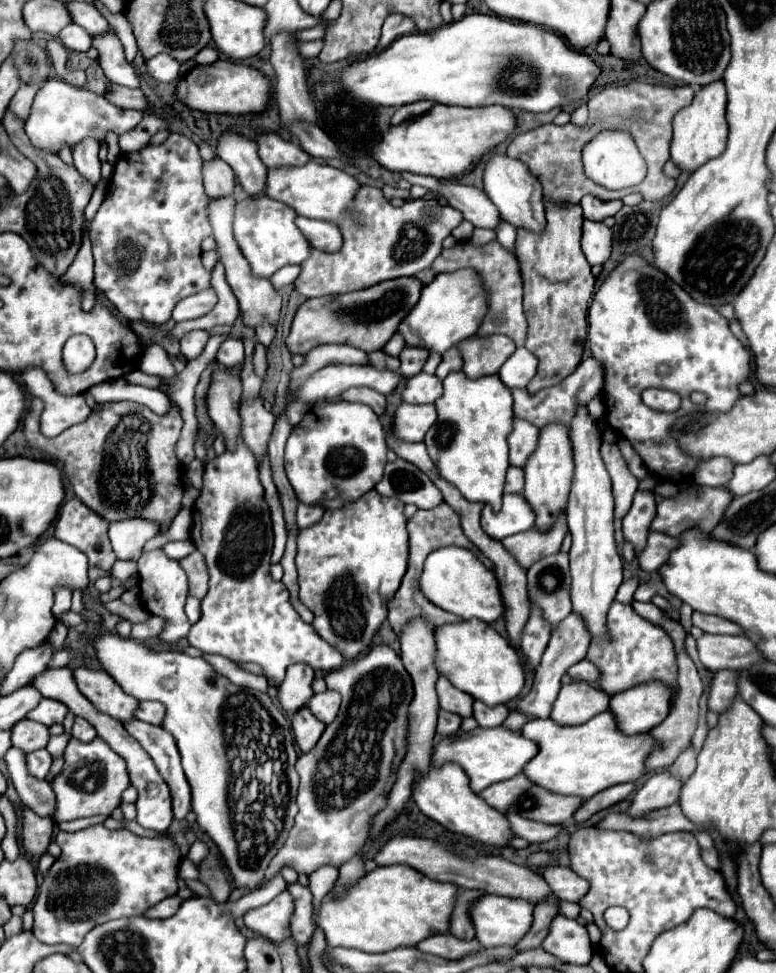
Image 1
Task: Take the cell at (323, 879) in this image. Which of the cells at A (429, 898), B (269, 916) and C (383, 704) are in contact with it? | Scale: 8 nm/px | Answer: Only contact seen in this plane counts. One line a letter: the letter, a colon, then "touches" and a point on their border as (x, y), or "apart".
A: touches (320, 905)
B: apart
C: touches (323, 864)

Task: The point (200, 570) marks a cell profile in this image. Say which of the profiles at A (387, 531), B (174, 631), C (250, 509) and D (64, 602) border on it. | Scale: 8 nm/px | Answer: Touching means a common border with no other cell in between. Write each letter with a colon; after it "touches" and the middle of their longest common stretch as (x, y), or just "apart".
A: apart
B: touches (186, 576)
C: touches (207, 571)
D: apart

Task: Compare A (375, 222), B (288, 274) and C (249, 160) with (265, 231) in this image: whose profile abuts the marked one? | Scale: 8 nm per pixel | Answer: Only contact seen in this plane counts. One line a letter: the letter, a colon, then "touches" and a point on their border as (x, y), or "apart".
A: touches (307, 258)
B: touches (284, 266)
C: touches (254, 196)

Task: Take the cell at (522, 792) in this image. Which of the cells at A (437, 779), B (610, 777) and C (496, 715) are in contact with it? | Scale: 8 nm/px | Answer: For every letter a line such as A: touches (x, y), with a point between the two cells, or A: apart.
A: touches (490, 805)
B: touches (550, 789)
C: apart

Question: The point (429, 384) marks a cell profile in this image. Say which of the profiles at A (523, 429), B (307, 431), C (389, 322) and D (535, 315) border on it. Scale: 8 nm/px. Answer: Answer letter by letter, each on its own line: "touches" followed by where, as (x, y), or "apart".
A: apart
B: apart
C: apart
D: apart

